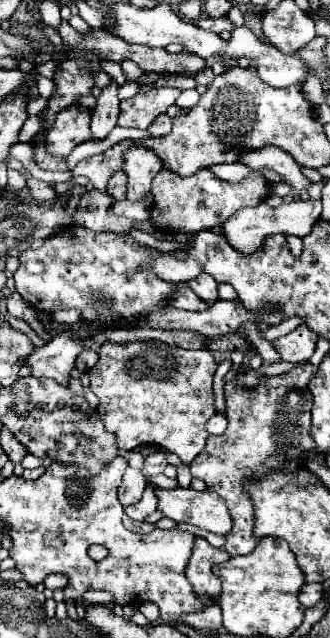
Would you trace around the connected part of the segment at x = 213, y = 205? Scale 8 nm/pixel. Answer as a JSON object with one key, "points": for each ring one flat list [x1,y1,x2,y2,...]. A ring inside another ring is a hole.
{"points":[[162,167,152,181,152,195,154,207,150,211,150,221,156,229,170,233,198,233,226,223,240,207,256,207,258,203,264,203,270,195,270,183,258,171,252,171,238,183,228,183,218,179,210,169,200,169,190,177,182,177,168,167]]}

